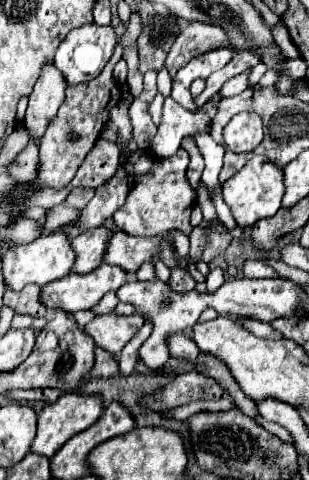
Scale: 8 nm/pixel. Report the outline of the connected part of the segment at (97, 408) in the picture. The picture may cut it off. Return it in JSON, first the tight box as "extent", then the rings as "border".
{"extent":[32,392,104,458],"border":[[[66,392],[64,396],[60,396],[54,404],[48,404],[40,414],[38,414],[38,434],[36,440],[32,444],[32,452],[42,454],[52,458],[62,446],[64,442],[68,442],[74,434],[90,428],[102,414],[104,404],[102,404],[102,396],[98,394],[78,394],[78,392]]]}

